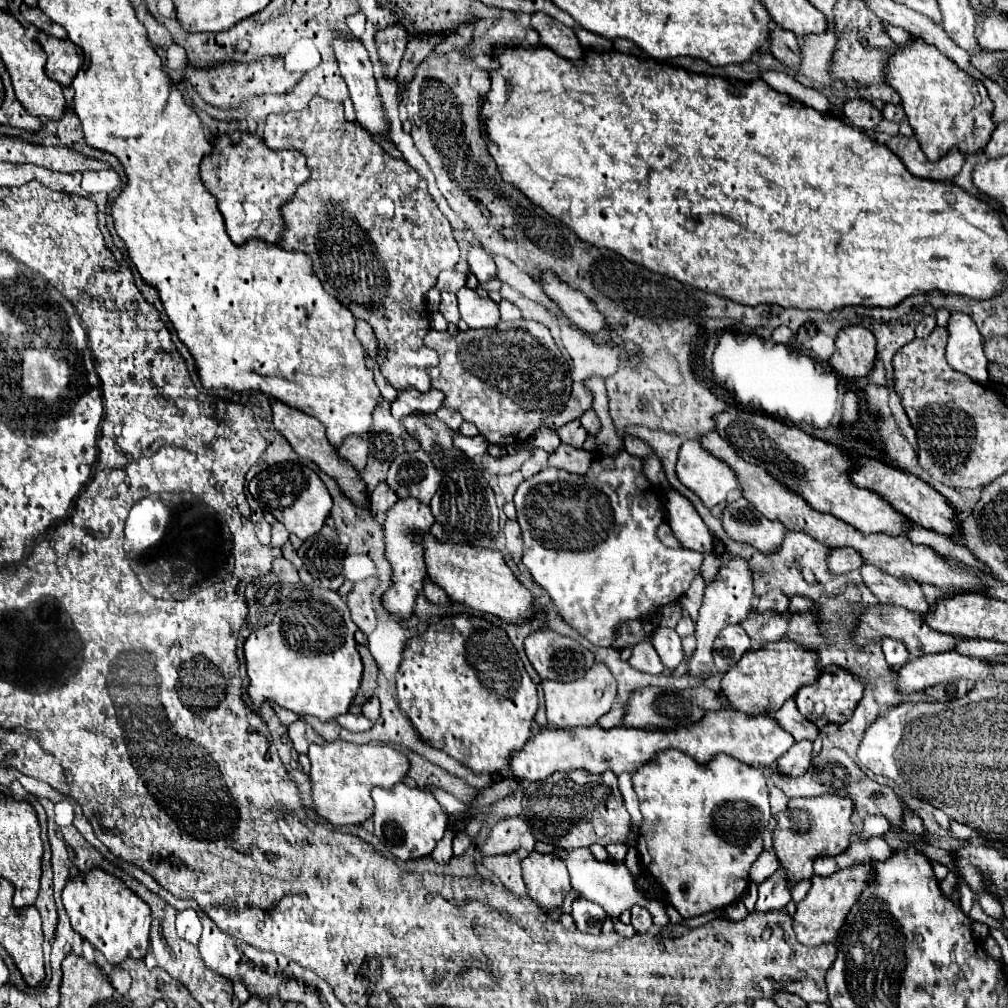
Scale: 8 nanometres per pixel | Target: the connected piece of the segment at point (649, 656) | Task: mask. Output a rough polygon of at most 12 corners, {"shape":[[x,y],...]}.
{"shape":[[649,641],[633,647],[627,661],[633,669],[659,675],[665,667]]}

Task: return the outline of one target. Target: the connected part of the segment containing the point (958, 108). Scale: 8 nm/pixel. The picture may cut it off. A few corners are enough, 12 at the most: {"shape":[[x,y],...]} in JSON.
{"shape":[[921,39],[887,63],[929,161],[985,151],[991,99]]}

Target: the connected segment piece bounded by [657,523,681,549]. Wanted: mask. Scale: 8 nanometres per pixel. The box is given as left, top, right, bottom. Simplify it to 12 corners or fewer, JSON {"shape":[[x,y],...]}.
{"shape":[[667,523],[657,529],[657,537],[667,547],[681,547]]}

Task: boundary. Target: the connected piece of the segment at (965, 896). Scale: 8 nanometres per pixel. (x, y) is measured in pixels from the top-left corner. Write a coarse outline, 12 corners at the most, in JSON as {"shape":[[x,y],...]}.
{"shape":[[957,879],[959,905],[967,915],[973,905],[975,893]]}

